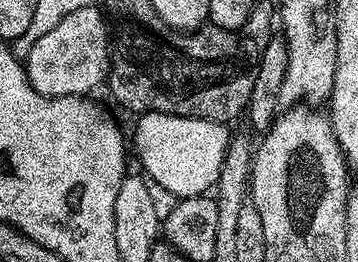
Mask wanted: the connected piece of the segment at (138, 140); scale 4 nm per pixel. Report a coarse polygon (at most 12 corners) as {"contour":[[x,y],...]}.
{"contour":[[162,112],[135,121],[149,180],[177,199],[215,186],[223,122]]}

